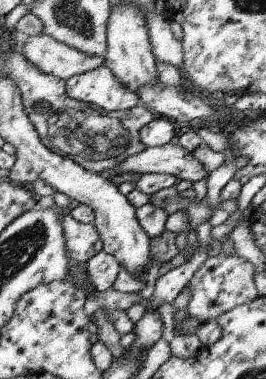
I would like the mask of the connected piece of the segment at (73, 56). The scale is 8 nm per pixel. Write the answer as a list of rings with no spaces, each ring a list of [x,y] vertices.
[[[43,34],[21,39],[17,49],[23,58],[27,58],[27,62],[33,62],[39,72],[51,74],[63,81],[103,65],[103,55],[87,56]]]

